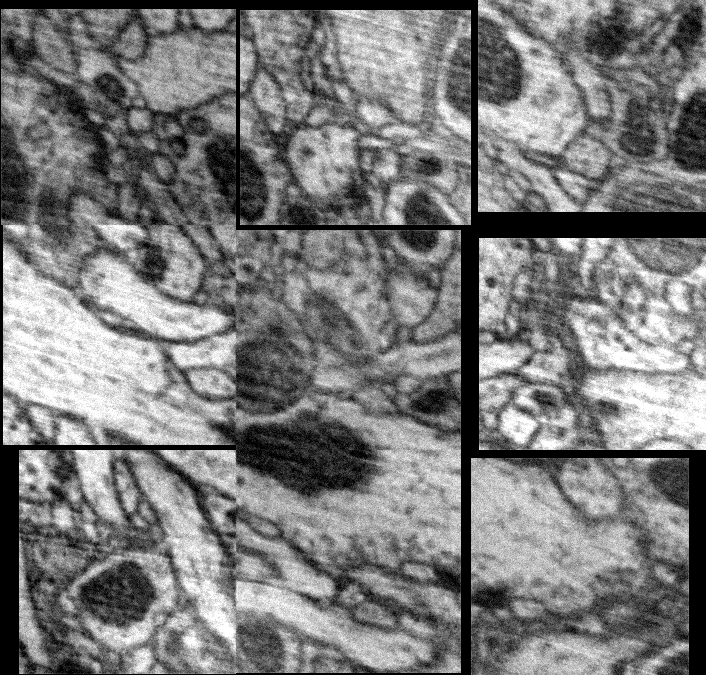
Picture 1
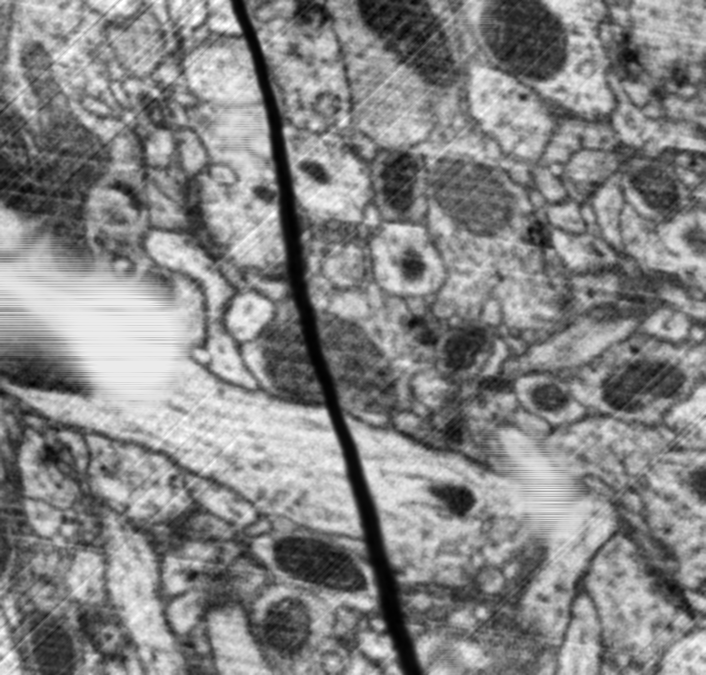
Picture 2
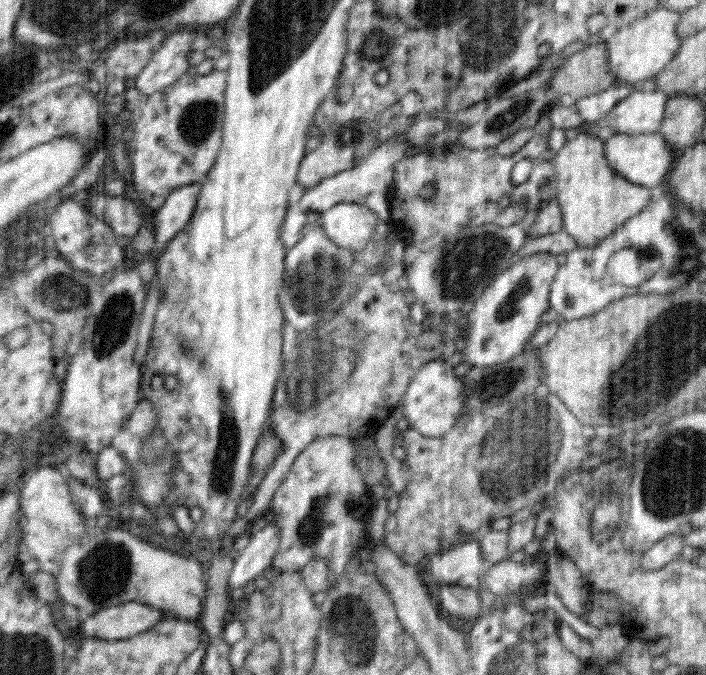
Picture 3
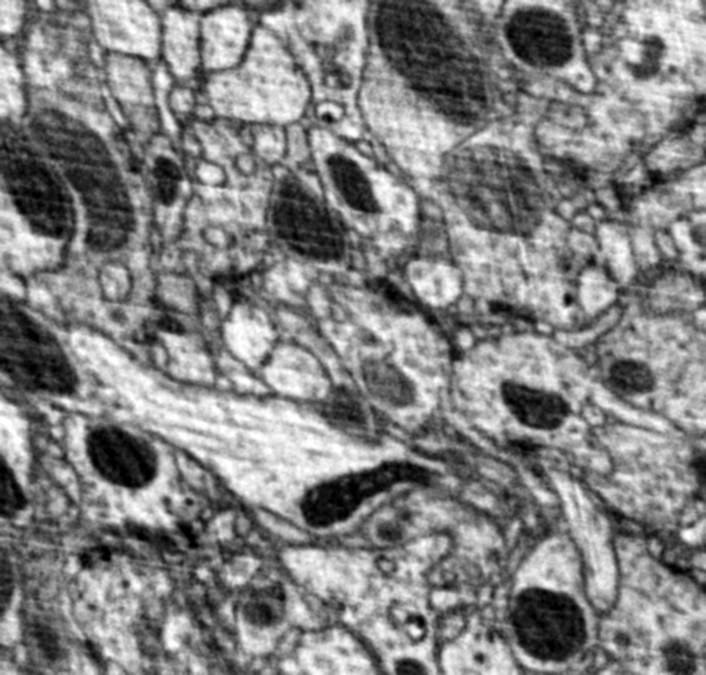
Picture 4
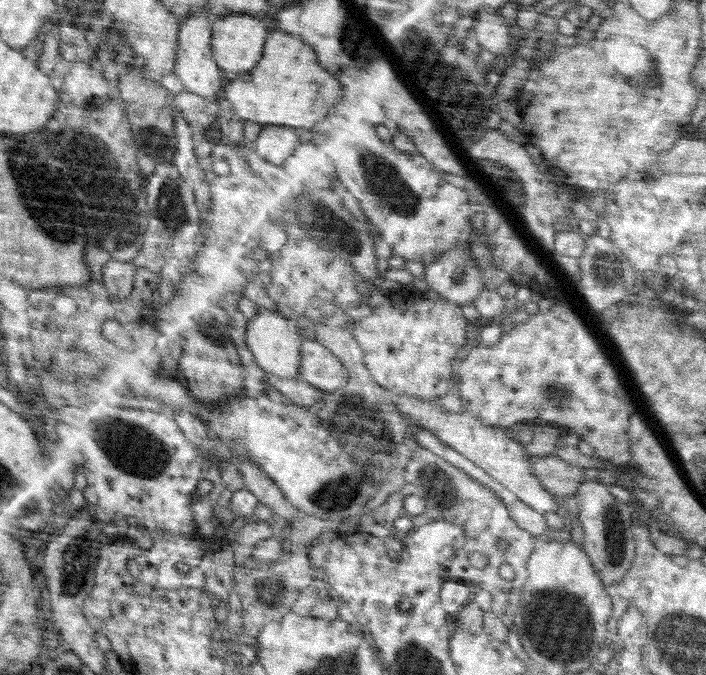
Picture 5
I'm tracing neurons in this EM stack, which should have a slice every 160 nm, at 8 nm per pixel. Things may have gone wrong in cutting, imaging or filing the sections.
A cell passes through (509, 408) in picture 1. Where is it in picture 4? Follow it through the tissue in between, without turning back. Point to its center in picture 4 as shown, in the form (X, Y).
(592, 529)

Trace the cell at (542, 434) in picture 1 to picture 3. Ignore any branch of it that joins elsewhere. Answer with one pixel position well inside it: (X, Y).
(281, 608)

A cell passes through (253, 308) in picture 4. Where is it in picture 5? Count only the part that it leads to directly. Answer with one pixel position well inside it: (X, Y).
(278, 345)

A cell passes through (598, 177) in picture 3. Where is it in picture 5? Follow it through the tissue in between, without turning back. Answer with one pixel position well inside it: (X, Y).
(286, 89)

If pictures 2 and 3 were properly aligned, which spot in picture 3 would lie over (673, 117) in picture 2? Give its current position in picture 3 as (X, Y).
(624, 629)

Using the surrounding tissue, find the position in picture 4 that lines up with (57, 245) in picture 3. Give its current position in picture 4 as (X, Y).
(217, 616)

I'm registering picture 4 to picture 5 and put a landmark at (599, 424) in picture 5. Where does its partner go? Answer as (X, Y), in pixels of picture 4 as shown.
(578, 441)

